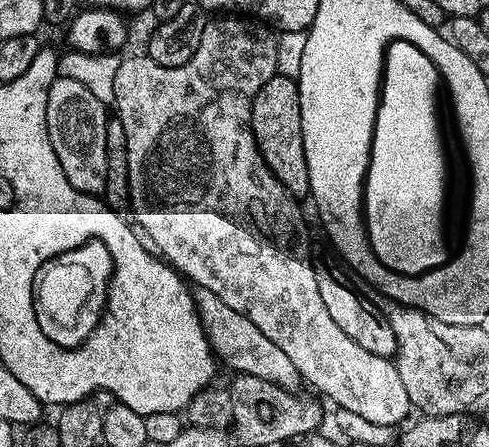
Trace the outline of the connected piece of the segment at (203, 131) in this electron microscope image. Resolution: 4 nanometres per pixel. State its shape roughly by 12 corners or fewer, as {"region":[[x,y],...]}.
{"region":[[270,29],[120,61],[127,197],[184,279],[373,424],[413,407],[337,328],[251,131]]}

